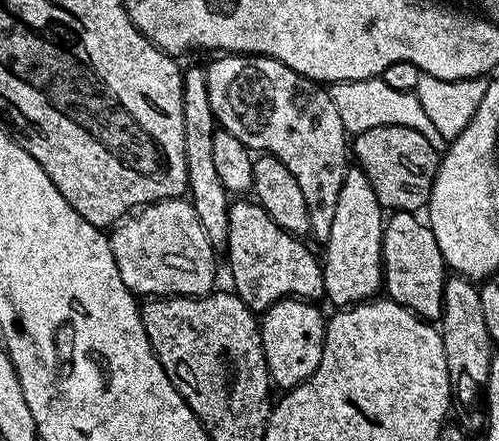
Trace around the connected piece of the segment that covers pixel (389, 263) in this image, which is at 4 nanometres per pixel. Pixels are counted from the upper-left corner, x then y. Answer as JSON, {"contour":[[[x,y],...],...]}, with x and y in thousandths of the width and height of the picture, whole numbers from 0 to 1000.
{"contour":[[[824,481],[786,483],[768,515],[768,644],[774,673],[850,726],[880,726],[886,717],[888,655],[898,628],[900,605],[888,592],[884,562],[876,562],[876,544],[854,501]]]}

